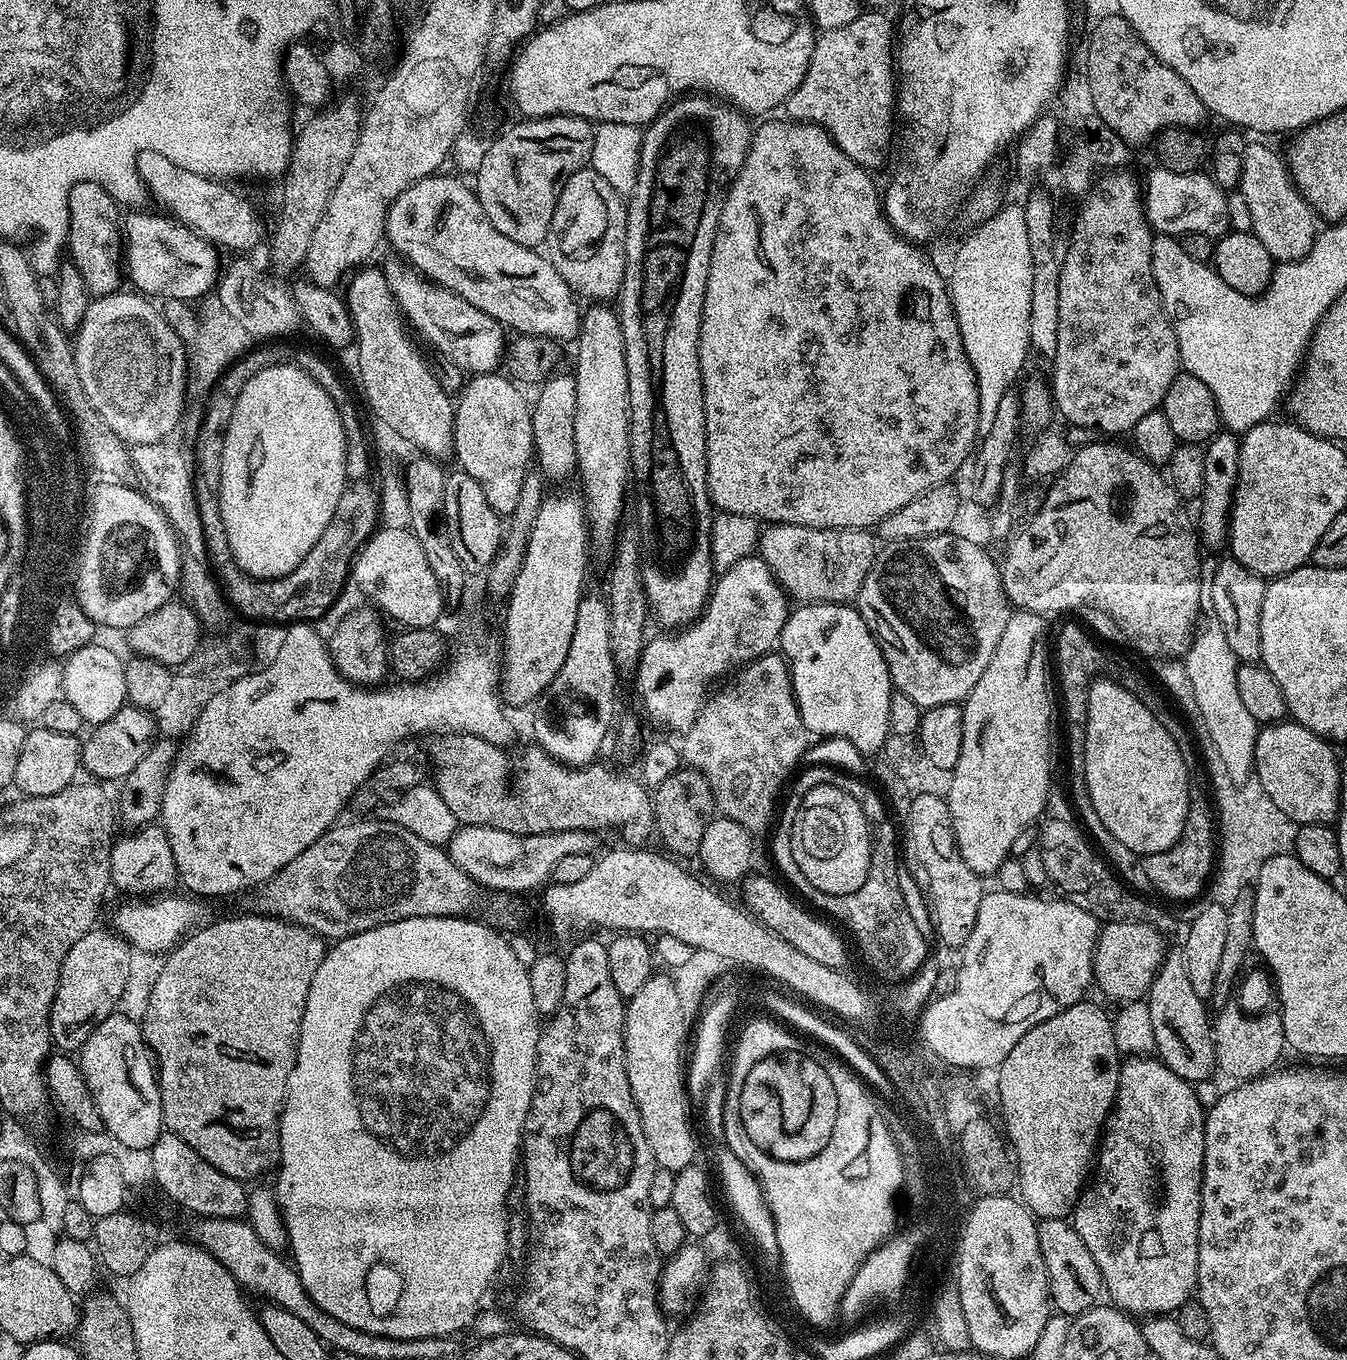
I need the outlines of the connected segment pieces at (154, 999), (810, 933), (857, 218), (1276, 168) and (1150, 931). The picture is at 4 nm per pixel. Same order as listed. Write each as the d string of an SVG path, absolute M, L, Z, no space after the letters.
M232 916L229 920L216 920L213 924L205 923L184 937L171 952L163 957L164 965L148 992L148 1005L144 1008L142 1031L144 1043L156 1055L160 1097L164 1127L173 1132L186 1146L198 1150L214 1170L226 1174L241 1182L249 1182L263 1172L271 1173L277 1167L280 1158L280 1109L284 1106L284 1096L288 1093L288 1079L296 1065L296 1043L300 1041L302 1014L306 1010L306 994L310 994L310 982L314 982L314 970L322 962L326 951L323 936L316 935L301 924L290 920L279 920L277 916Z
M749 874L742 881L743 907L760 923L766 925L771 932L778 934L786 942L790 942L790 946L794 946L794 950L814 958L814 962L822 962L822 966L843 969L844 963L848 960L848 948L844 945L843 938L835 932L836 928L827 919L816 914L811 916L802 905L795 904L770 877L756 875Z
M787 118L772 120L769 124L757 127L752 133L752 145L739 174L728 185L728 195L724 197L722 214L718 218L718 230L714 234L714 250L710 250L710 270L706 278L706 294L702 306L702 322L700 323L700 341L698 346L698 362L702 378L702 394L704 395L704 421L706 422L706 466L708 467L708 498L713 509L730 515L754 516L757 521L774 524L797 524L811 528L867 528L875 529L876 525L886 518L886 514L894 514L894 510L902 510L909 502L914 502L918 494L926 494L926 490L934 490L934 486L947 484L952 475L960 467L969 463L978 444L980 431L980 407L978 406L978 382L974 378L974 366L970 366L970 358L966 358L966 350L962 346L962 334L958 330L958 318L952 305L952 294L949 285L940 277L940 272L928 261L923 247L910 240L905 240L892 229L892 223L884 215L881 193L876 192L876 184L871 180L869 169L858 166L835 144L824 128L816 124L802 124Z
M1252 141L1243 150L1242 176L1238 191L1246 200L1252 219L1251 231L1262 246L1270 251L1273 261L1299 260L1310 252L1316 240L1318 226L1315 215L1304 196L1297 190L1287 165L1268 146Z
M1125 920L1107 921L1099 929L1092 963L1095 987L1101 988L1112 1000L1136 1002L1147 997L1148 988L1154 982L1166 955L1165 933L1142 922Z

